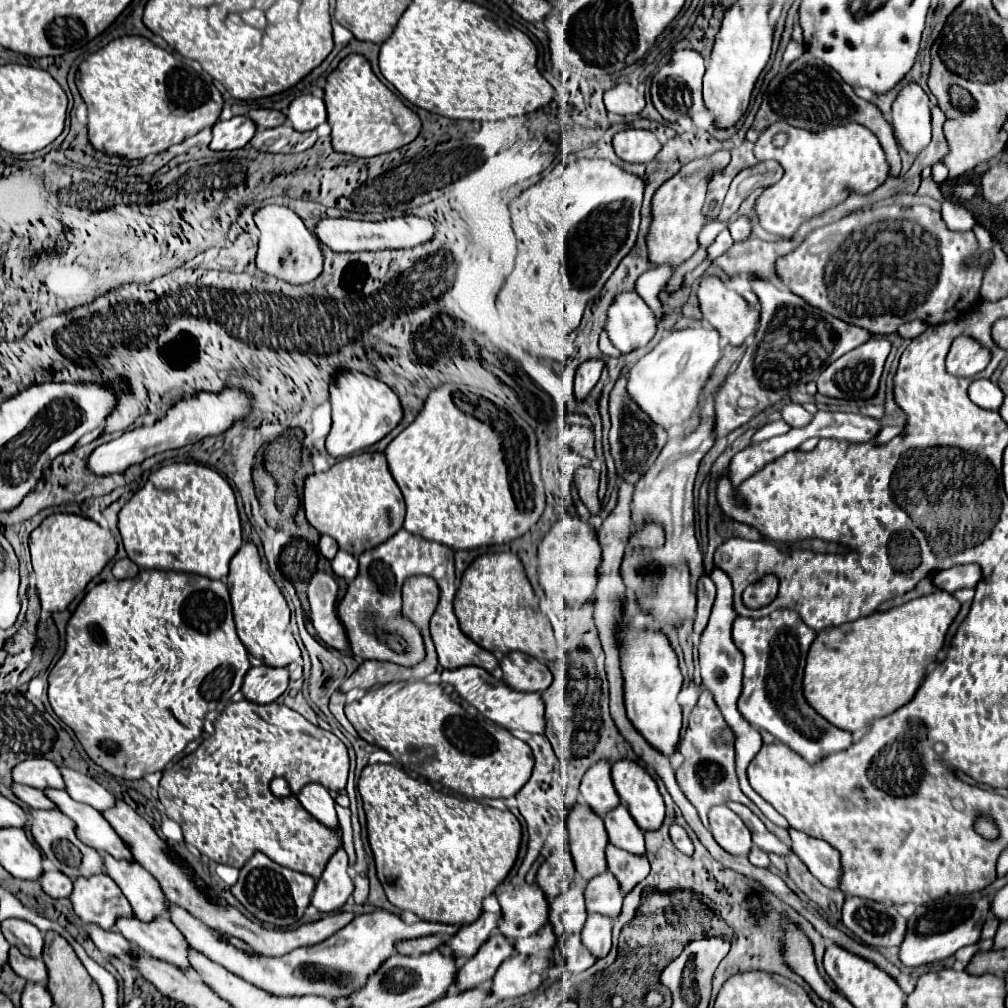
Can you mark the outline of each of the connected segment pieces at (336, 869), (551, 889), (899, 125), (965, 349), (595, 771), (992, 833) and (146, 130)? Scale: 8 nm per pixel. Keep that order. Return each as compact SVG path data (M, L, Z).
M339 847L327 861L323 875L317 881L311 905L321 913L339 911L353 893L353 881L347 875L347 853Z
M567 847L553 851L551 857L547 857L537 871L539 887L547 893L549 901L553 901L559 893L563 893L563 889L567 889L567 885L571 885L575 877L577 877L575 863Z
M909 83L905 89L899 91L895 103L893 103L893 129L895 135L899 137L899 143L913 155L919 155L923 147L931 139L931 105L929 105L929 95L917 85Z
M957 337L947 355L947 371L957 377L975 377L991 361L991 351L971 337Z
M607 759L597 761L581 781L581 801L587 801L587 805L591 805L591 809L595 809L595 813L599 813L601 817L621 803L613 787L611 765L613 763Z
M979 817L979 819L975 819L975 831L985 839L995 839L995 837L999 837L999 829L997 829L997 825L995 825L995 821L991 819L991 817Z
M135 35L115 39L103 49L89 55L79 65L75 83L83 101L87 103L89 143L97 151L125 159L143 159L151 153L161 153L171 145L193 137L201 129L213 127L223 107L221 93L213 85L211 75L205 73L199 63L187 63L185 59L177 59L165 49L153 45L149 39Z

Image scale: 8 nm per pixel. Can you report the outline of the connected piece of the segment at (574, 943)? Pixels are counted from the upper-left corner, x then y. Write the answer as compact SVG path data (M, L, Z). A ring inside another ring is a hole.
M575 933L575 935L567 937L565 941L561 941L559 949L561 949L561 955L565 957L565 967L569 971L585 971L587 967L591 967L597 961L597 957L593 957L589 953L589 949L581 943L579 933Z

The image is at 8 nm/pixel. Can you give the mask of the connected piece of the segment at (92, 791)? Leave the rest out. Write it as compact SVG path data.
M61 767L61 775L63 775L65 789L71 795L71 799L87 803L95 807L97 811L103 811L107 809L107 805L115 803L115 797L105 787L101 787L93 777L83 775L69 767Z

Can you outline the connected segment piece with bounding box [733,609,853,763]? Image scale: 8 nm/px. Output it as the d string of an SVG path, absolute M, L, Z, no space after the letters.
M779 609L767 617L761 619L749 619L749 617L737 617L733 623L733 641L739 647L739 651L745 655L745 673L743 673L743 693L739 697L739 711L741 715L757 729L769 731L775 739L789 745L795 753L799 753L809 763L819 763L831 753L843 751L853 743L853 737L849 731L843 731L835 725L831 725L827 719L823 719L803 697L803 673L807 663L807 651L815 639L815 631L803 621L799 621L799 615L789 609Z

